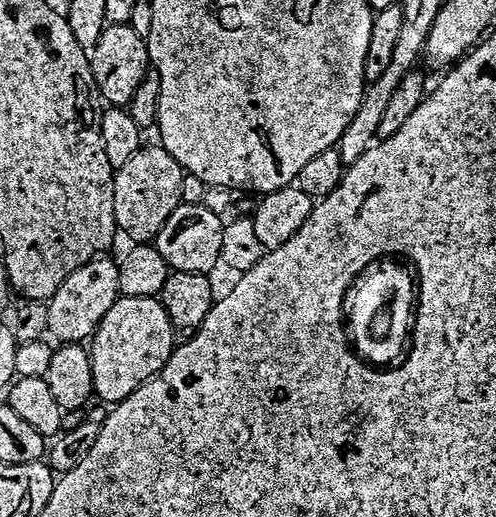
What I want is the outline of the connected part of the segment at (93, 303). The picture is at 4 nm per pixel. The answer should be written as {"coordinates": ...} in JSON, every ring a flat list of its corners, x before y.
{"coordinates":[[97,256,91,258,82,268,74,268,62,284,54,292,52,298,47,299,48,334,56,337,60,344,80,344,91,339,98,328,102,316,110,312,115,304,120,289,118,288,118,262,114,257]]}

